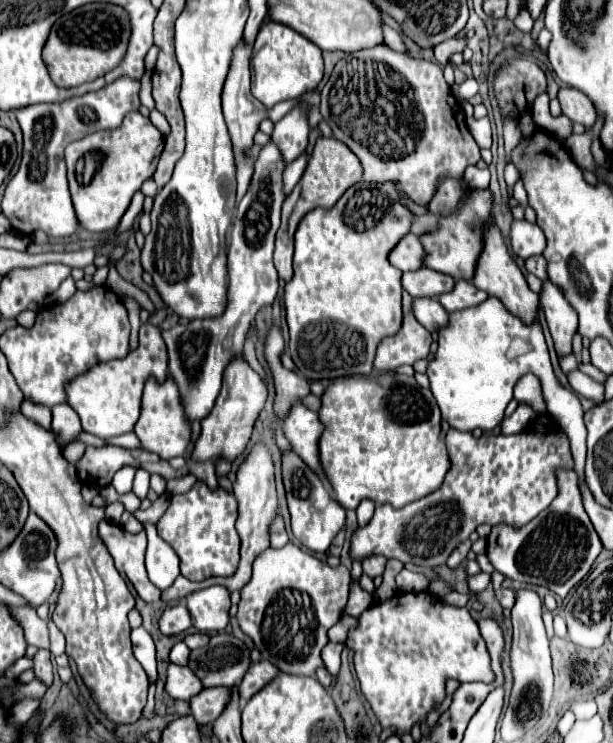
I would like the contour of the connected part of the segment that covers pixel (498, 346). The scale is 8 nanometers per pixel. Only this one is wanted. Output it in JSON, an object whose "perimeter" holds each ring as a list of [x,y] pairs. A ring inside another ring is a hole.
{"perimeter":[[[488,297],[484,303],[476,307],[448,313],[448,317],[450,317],[450,323],[438,331],[438,351],[434,359],[430,361],[428,373],[426,373],[430,377],[430,389],[442,411],[442,419],[448,421],[450,427],[458,431],[474,431],[474,429],[492,431],[504,419],[504,409],[512,401],[512,389],[516,381],[526,373],[534,373],[540,379],[548,413],[560,423],[560,427],[564,427],[564,433],[570,439],[570,447],[572,447],[572,455],[576,463],[574,471],[578,473],[578,487],[580,487],[584,481],[584,459],[586,459],[586,425],[582,419],[584,411],[582,411],[578,395],[572,391],[566,391],[566,387],[562,387],[560,381],[556,379],[540,323],[524,325],[518,317],[506,311],[504,305],[496,297]]]}

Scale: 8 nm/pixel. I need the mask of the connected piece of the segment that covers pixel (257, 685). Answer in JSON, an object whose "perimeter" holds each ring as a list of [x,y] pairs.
{"perimeter":[[[264,659],[258,663],[252,663],[252,667],[248,667],[248,673],[240,683],[240,705],[246,703],[252,695],[256,695],[266,683],[270,683],[274,675],[278,675],[278,669],[272,663]]]}

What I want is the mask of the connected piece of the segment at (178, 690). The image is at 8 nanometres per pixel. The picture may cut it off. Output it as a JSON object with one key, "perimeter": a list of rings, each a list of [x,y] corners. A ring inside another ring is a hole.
{"perimeter":[[[168,665],[166,671],[166,693],[172,699],[190,699],[202,689],[202,683],[188,667]]]}

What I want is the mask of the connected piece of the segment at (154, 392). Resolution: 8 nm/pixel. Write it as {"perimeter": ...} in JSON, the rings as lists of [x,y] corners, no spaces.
{"perimeter":[[[168,375],[166,381],[162,381],[162,383],[152,379],[152,377],[146,381],[144,395],[142,395],[142,411],[140,411],[140,419],[134,427],[134,433],[138,435],[138,439],[140,439],[140,443],[146,451],[154,451],[156,455],[160,455],[161,459],[184,457],[190,472],[197,479],[206,481],[210,489],[218,487],[213,462],[198,463],[191,459],[194,449],[194,445],[192,445],[192,427],[190,427],[190,421],[184,415],[184,403],[180,399],[180,391],[176,387],[176,381],[172,381],[172,375]]]}

